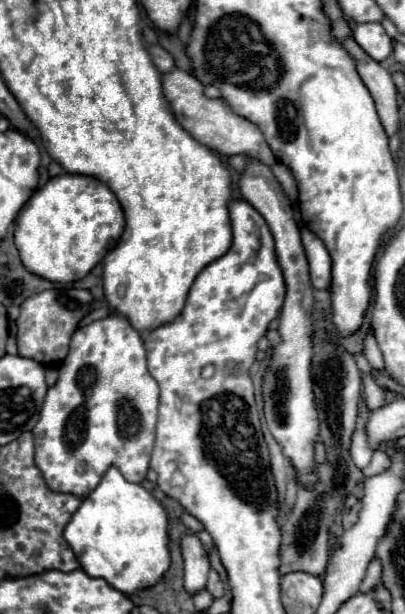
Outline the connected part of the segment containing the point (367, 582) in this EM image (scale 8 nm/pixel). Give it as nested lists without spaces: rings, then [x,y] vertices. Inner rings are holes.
[[[373,559],[373,563],[367,567],[367,575],[363,579],[363,585],[359,587],[361,593],[369,593],[373,591],[381,581],[381,563],[377,559]]]

